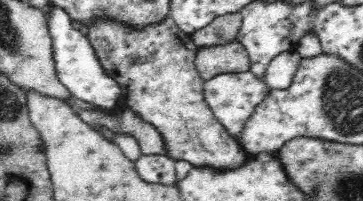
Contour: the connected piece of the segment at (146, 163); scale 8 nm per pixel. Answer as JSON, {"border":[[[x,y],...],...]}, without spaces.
{"border":[[[155,154],[155,156],[141,156],[137,162],[135,162],[135,170],[137,174],[149,182],[149,184],[177,184],[177,160],[169,158],[169,156],[161,156],[161,154]]]}

